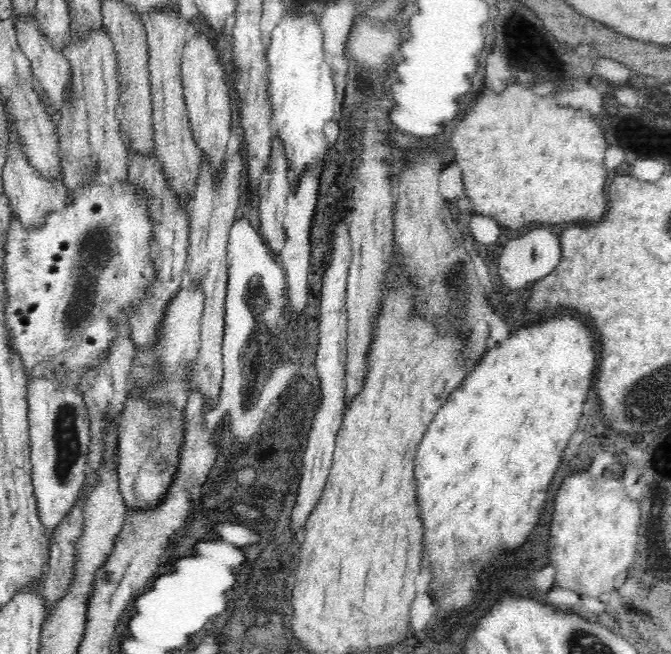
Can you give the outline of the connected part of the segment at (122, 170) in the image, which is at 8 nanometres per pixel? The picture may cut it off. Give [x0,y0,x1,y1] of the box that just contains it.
[56,26,128,190]

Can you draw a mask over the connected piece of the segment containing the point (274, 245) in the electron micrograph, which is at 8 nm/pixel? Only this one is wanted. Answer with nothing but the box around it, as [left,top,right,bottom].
[258,136,292,257]

